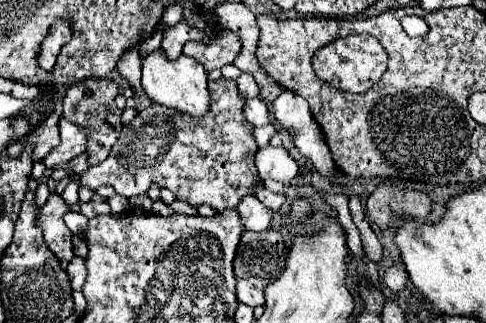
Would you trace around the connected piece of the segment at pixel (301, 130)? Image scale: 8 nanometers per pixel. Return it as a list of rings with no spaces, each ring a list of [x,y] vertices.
[[[284,90],[274,102],[274,118],[286,132],[292,134],[294,146],[300,150],[300,154],[310,158],[314,168],[326,180],[334,180],[336,178],[334,160],[320,134],[316,120],[310,114],[308,102],[302,96]]]

